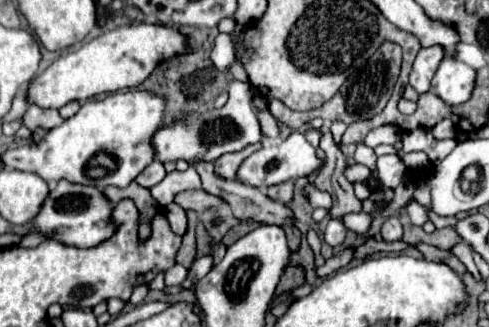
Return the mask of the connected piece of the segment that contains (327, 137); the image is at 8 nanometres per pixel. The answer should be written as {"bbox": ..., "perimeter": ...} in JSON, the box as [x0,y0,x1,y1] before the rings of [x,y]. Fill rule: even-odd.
{"bbox":[313,131,361,217],"perimeter":[[[331,131],[323,133],[321,149],[325,151],[325,167],[317,173],[313,185],[319,191],[327,191],[333,197],[333,205],[329,209],[331,217],[343,217],[345,213],[359,213],[361,201],[353,193],[353,185],[345,177],[345,155],[339,145],[333,141]]]}

